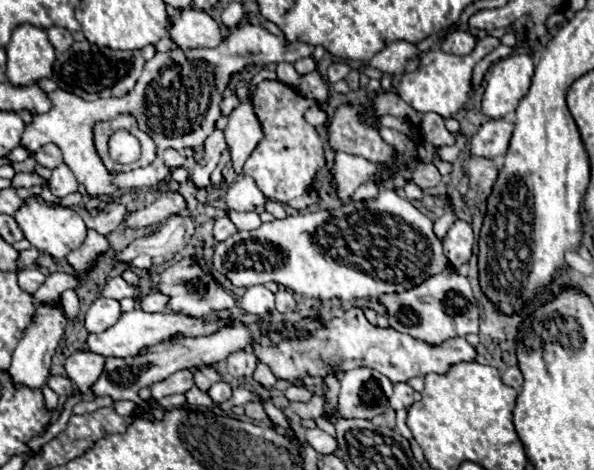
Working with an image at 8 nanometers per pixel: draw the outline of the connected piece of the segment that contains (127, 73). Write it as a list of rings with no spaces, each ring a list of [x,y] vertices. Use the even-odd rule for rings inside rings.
[[[76,41],[66,53],[56,53],[52,79],[60,89],[74,93],[86,101],[94,101],[98,97],[122,97],[126,91],[134,87],[144,63],[154,55],[156,55],[154,45],[136,51],[114,51],[88,45],[88,41]]]

